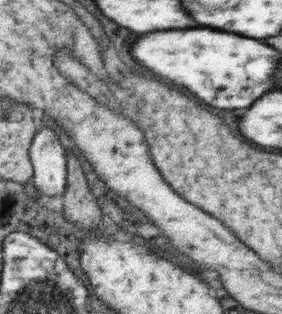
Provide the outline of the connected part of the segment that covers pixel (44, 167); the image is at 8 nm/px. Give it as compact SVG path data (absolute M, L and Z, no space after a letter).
M43 125L41 131L36 132L30 146L30 160L33 162L35 188L45 196L61 196L65 193L65 176L68 176L68 160L65 160L65 148L61 146L57 134Z

